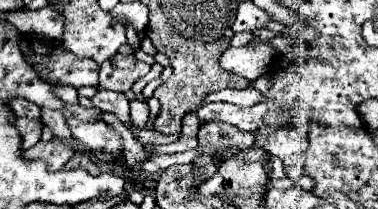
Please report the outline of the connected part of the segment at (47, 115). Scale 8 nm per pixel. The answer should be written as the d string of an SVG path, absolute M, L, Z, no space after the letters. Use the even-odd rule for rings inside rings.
M42 108L42 122L52 130L54 138L60 138L60 140L70 140L72 138L72 132L70 132L70 126L64 118L64 114L60 114L58 110L48 110L48 108Z

